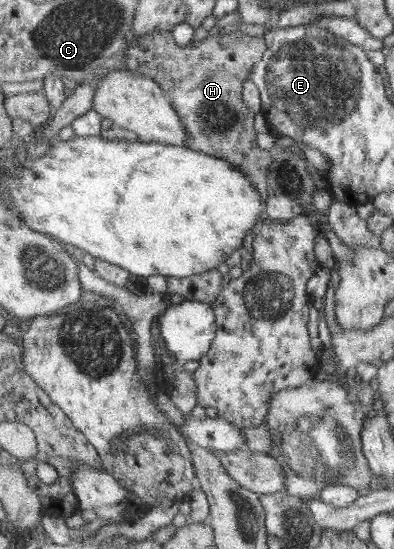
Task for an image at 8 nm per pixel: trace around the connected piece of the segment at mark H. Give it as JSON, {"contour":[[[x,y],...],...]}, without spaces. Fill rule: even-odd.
{"contour":[[[161,30],[161,33],[150,32],[142,36],[137,41],[128,62],[133,71],[153,77],[171,98],[172,105],[176,108],[187,135],[189,135],[187,147],[225,159],[231,165],[234,164],[240,173],[250,177],[254,187],[260,191],[263,202],[268,197],[268,173],[272,165],[272,155],[268,150],[258,147],[258,137],[256,137],[258,132],[254,129],[256,112],[247,106],[243,98],[243,89],[246,80],[251,77],[253,67],[262,61],[266,50],[267,43],[264,36],[253,37],[240,31],[230,32],[224,36],[219,34],[207,36],[201,42],[180,45],[176,43],[172,31]]]}

